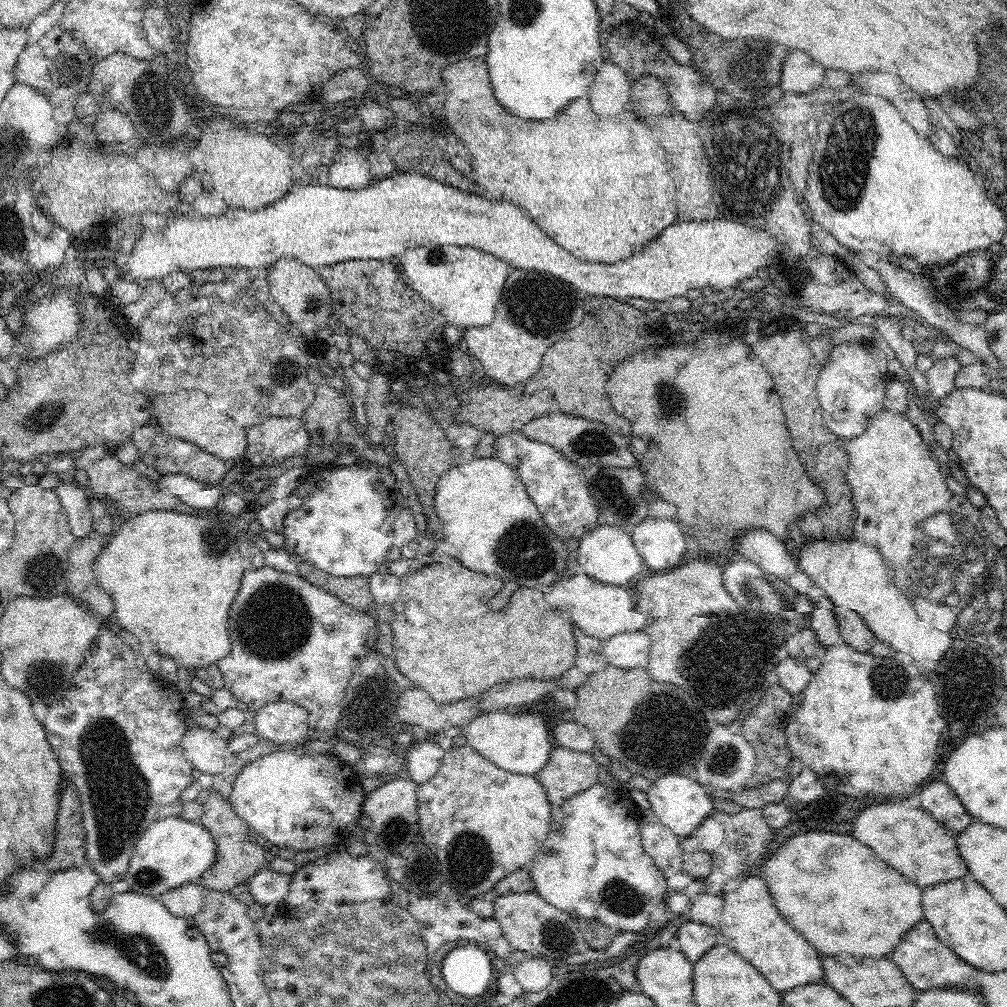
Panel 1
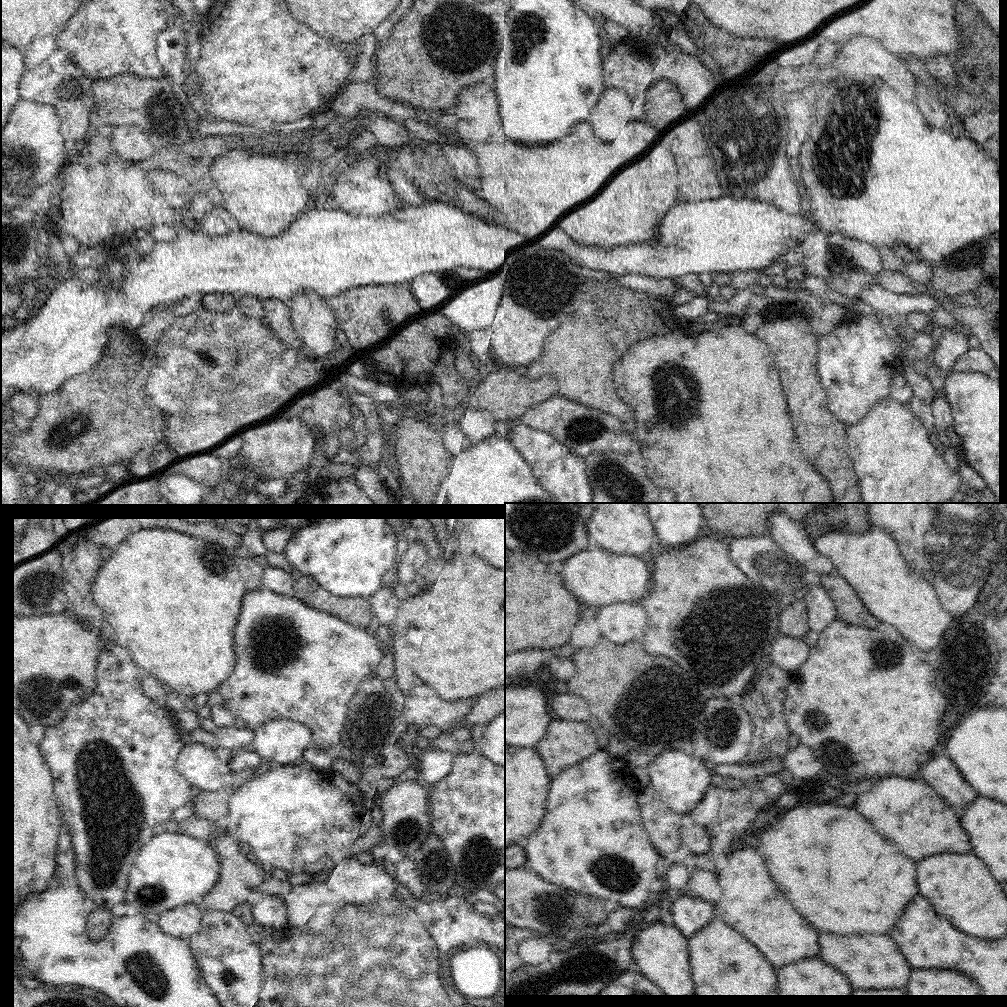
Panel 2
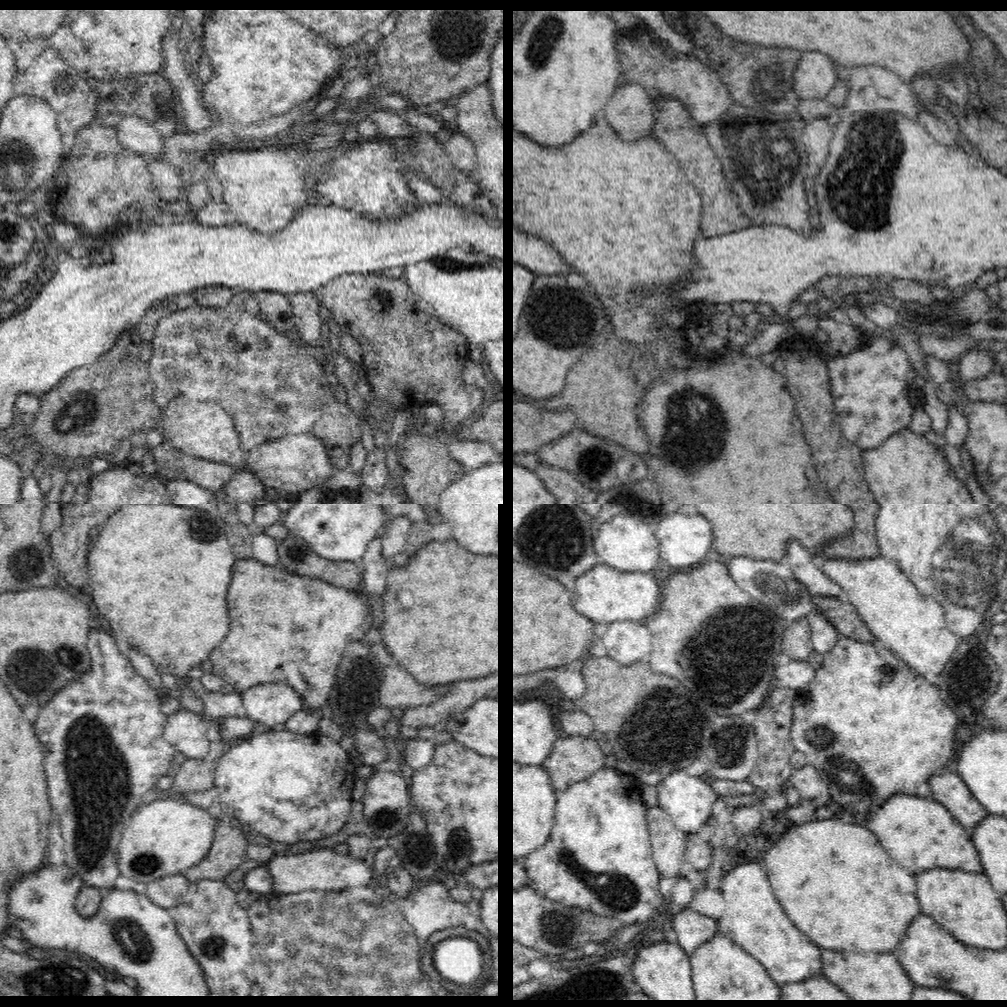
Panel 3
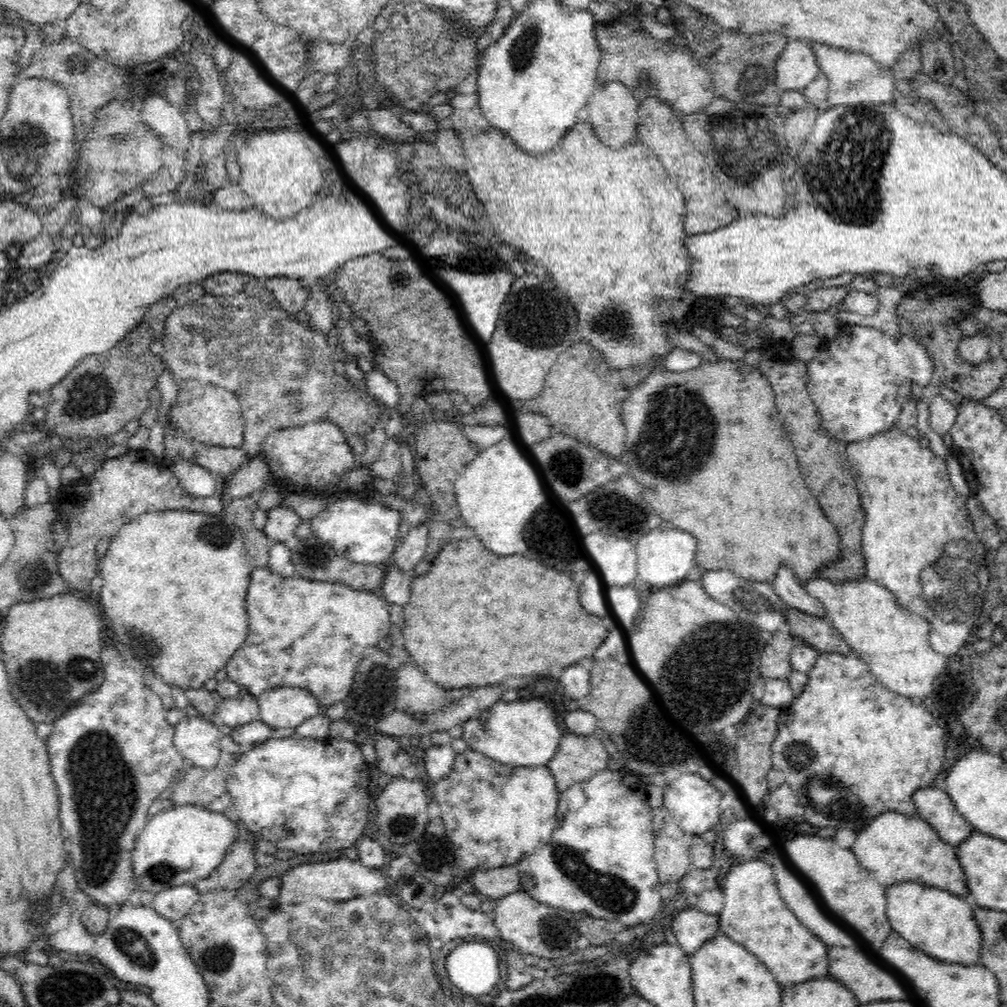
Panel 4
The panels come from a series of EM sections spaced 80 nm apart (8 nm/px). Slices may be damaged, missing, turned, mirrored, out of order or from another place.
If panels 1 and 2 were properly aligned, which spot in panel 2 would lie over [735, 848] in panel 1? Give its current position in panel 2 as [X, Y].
[732, 821]

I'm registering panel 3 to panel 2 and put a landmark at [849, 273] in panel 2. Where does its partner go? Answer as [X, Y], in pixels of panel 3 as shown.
[866, 302]

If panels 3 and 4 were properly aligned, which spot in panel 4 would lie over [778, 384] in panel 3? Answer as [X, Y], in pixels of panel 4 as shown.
[760, 380]

